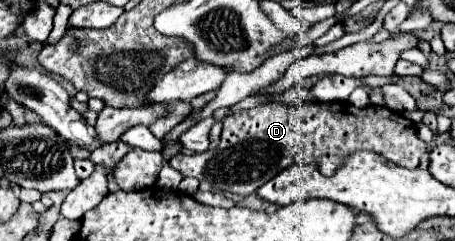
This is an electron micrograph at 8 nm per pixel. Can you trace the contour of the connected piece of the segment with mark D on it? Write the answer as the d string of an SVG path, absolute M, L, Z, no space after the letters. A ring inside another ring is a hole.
M344 101L304 105L264 103L224 117L218 147L200 155L180 153L170 159L170 165L180 171L182 177L196 177L202 189L228 191L244 197L294 163L318 163L320 173L332 175L334 169L342 165L344 157L356 149L370 149L394 165L416 169L426 153L426 143L418 137L416 125L410 119L388 107L368 105L356 109Z

